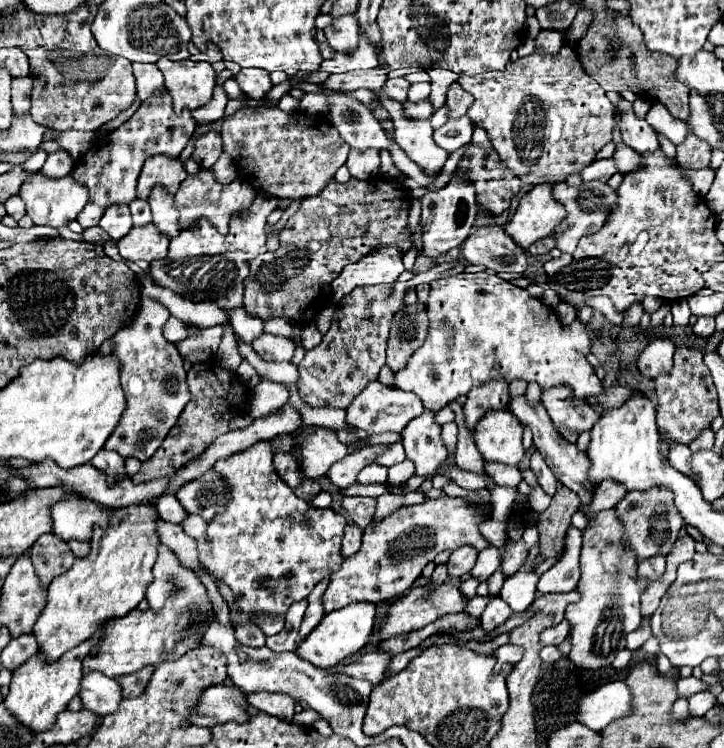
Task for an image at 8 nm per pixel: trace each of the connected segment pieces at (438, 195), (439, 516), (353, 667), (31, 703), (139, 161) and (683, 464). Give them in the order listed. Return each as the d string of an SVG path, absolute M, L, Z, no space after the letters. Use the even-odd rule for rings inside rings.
M454 175L444 189L428 191L422 197L422 255L438 259L442 253L460 247L462 241L468 237L470 229L474 227L476 213L478 209L476 209L474 185L464 177L460 179L458 175Z
M442 495L438 499L426 499L420 505L400 507L386 515L380 523L370 523L364 529L360 551L348 557L344 565L330 577L330 585L324 593L326 613L356 601L382 603L406 593L420 577L422 569L446 549L454 551L458 547L470 545L476 551L482 551L490 547L478 529L478 525L488 519L490 515L486 511L474 509L474 505L466 499Z
M374 651L374 653L360 655L360 659L348 663L348 665L336 665L336 667L326 669L326 671L350 675L350 677L356 677L356 679L366 679L366 681L372 681L372 683L380 683L388 665L390 665L388 653Z
M100 631L92 635L92 639L84 641L76 649L70 649L60 657L60 661L52 661L52 665L44 665L44 657L40 653L34 653L30 659L26 659L18 669L14 669L12 681L10 681L10 693L4 699L4 705L16 715L16 719L26 725L32 731L46 731L54 725L56 715L66 709L70 699L78 693L80 679L82 679L82 661L90 653L90 649L98 643Z
M168 93L152 95L140 109L116 131L106 137L116 137L116 145L108 145L108 141L98 141L96 149L90 149L74 167L72 175L76 181L84 183L90 189L90 199L76 219L82 227L97 226L104 209L112 203L132 203L136 197L136 181L146 157L166 153L170 157L178 157L186 147L188 139L196 129L196 121L190 113L176 115L172 109L172 99Z
M672 443L672 445L670 445L670 465L672 465L676 471L684 473L686 477L692 477L692 473L688 473L688 457L690 457L690 455L692 455L692 453L690 453L688 445L680 445L680 443Z

